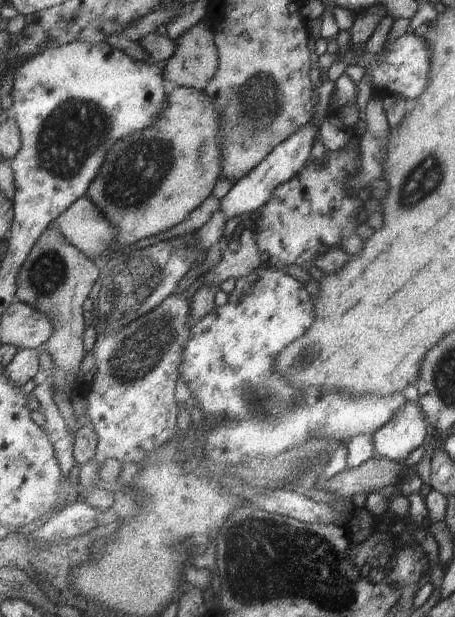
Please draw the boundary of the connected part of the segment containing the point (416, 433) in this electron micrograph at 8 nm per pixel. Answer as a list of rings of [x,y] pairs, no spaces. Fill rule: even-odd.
[[[408,401],[388,424],[385,424],[371,437],[376,458],[381,462],[394,461],[401,465],[403,460],[417,446],[426,440],[426,430],[430,424],[423,409]]]

